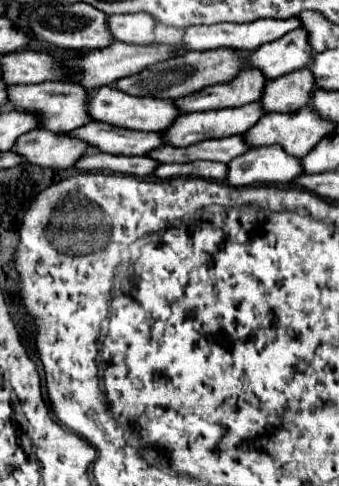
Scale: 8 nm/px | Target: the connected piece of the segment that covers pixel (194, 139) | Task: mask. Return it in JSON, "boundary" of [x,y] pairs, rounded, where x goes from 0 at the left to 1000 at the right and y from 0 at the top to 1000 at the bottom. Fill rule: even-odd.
{"boundary":[[[740,210],[729,218],[705,218],[705,222],[681,222],[681,226],[611,226],[611,230],[563,230],[563,235],[534,235],[528,243],[516,243],[516,251],[481,267],[475,284],[487,296],[499,300],[563,300],[599,288],[622,288],[622,284],[664,284],[664,280],[705,280],[723,276],[770,239],[776,239],[776,222],[764,218],[764,210]]]}

